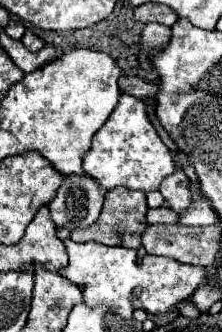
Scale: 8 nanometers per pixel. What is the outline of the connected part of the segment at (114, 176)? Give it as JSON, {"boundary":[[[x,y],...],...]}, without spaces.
{"boundary":[[[121,95],[113,115],[93,137],[82,166],[85,173],[97,179],[97,183],[105,191],[119,185],[145,193],[157,191],[161,181],[175,171],[175,163],[171,159],[167,145],[161,141],[147,117],[145,101],[133,95]]]}

